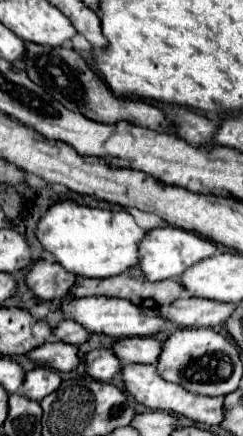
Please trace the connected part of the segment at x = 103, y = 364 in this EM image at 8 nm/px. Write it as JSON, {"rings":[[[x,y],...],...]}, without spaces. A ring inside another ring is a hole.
{"rings":[[[92,350],[86,356],[88,374],[96,380],[102,380],[102,382],[108,382],[108,380],[120,376],[122,366],[124,364],[114,356],[112,350]]]}

